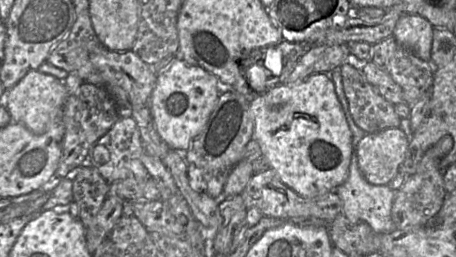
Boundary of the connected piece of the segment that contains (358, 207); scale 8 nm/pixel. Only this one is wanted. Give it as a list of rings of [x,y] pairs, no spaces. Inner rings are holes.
[[[339,69],[333,70],[329,73],[332,82],[334,83],[335,93],[341,104],[345,114],[348,126],[352,133],[352,155],[349,166],[349,175],[347,180],[335,189],[335,193],[342,201],[342,213],[352,223],[366,222],[377,234],[391,233],[396,229],[396,226],[391,217],[391,210],[394,198],[394,191],[388,185],[372,185],[368,183],[361,175],[357,161],[357,147],[359,141],[366,134],[353,121],[349,111],[348,102],[345,97],[342,85],[342,76]]]

